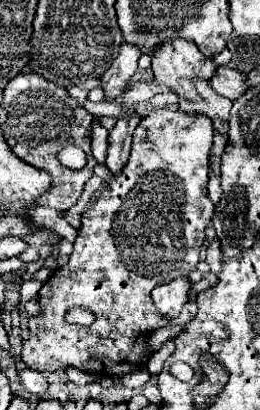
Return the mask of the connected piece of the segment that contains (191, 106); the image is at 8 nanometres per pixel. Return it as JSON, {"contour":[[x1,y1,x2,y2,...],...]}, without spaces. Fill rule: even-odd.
{"contour":[[170,39,170,41,164,41,162,45,156,45,156,49,152,49,154,81,156,81,156,83,164,83,166,87,170,87,174,93,178,93,178,95,184,99,184,101,178,105,178,109,180,109,180,111,204,113,204,115,212,117,214,129,226,135,232,101,226,99,226,97,220,97,220,95,208,85,208,77,212,77,214,69,216,69,214,61,208,59,208,57,204,57,204,55,200,53,200,49,194,45,194,41,188,41,188,39]]}

